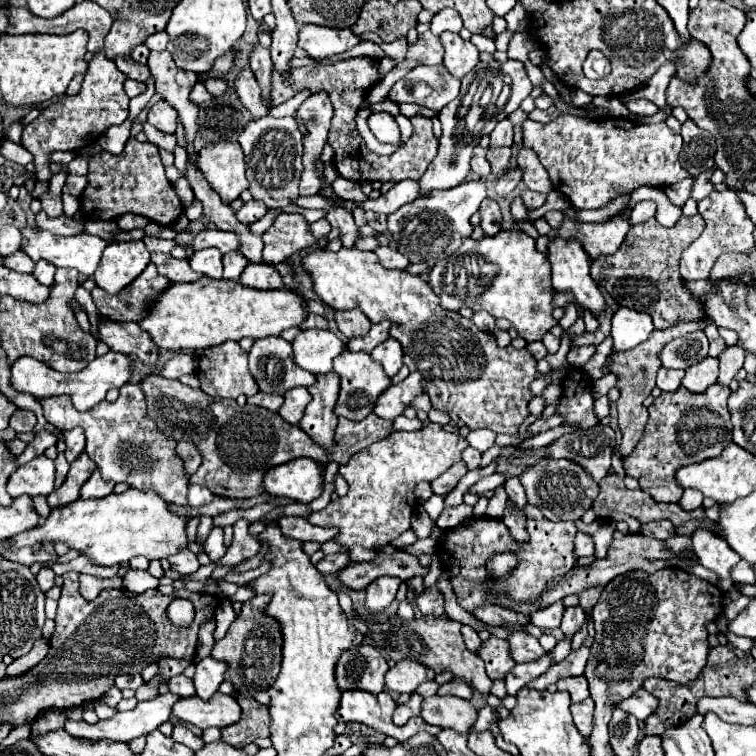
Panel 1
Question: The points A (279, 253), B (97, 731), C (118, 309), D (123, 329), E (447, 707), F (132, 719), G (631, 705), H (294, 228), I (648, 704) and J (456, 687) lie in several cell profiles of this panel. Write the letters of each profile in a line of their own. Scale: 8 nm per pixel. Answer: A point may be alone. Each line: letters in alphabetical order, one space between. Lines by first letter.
A H
B F
C
D
E
G I
J

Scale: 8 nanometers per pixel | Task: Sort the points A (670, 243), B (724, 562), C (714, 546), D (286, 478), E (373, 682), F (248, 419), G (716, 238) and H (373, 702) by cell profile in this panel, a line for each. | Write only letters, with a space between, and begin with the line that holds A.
A
B C
D
E
F
G
H

